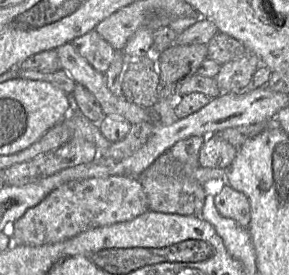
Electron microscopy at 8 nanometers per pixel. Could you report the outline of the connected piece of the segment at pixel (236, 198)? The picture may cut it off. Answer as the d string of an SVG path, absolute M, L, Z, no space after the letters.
M226 184L214 197L214 204L221 216L235 220L244 228L249 226L251 206L244 193L236 191Z

